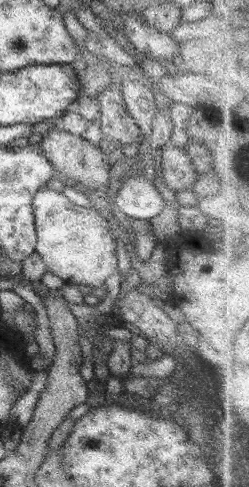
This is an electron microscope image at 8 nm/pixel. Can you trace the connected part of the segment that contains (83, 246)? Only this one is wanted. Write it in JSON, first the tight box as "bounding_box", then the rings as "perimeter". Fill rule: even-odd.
{"bounding_box":[32,187,118,287],"perimeter":[[[40,187],[32,202],[34,223],[36,226],[37,244],[34,253],[41,256],[47,271],[55,274],[67,284],[85,284],[85,286],[104,287],[109,276],[118,271],[117,243],[108,227],[109,221],[95,208],[86,208],[71,203],[62,192]]]}

